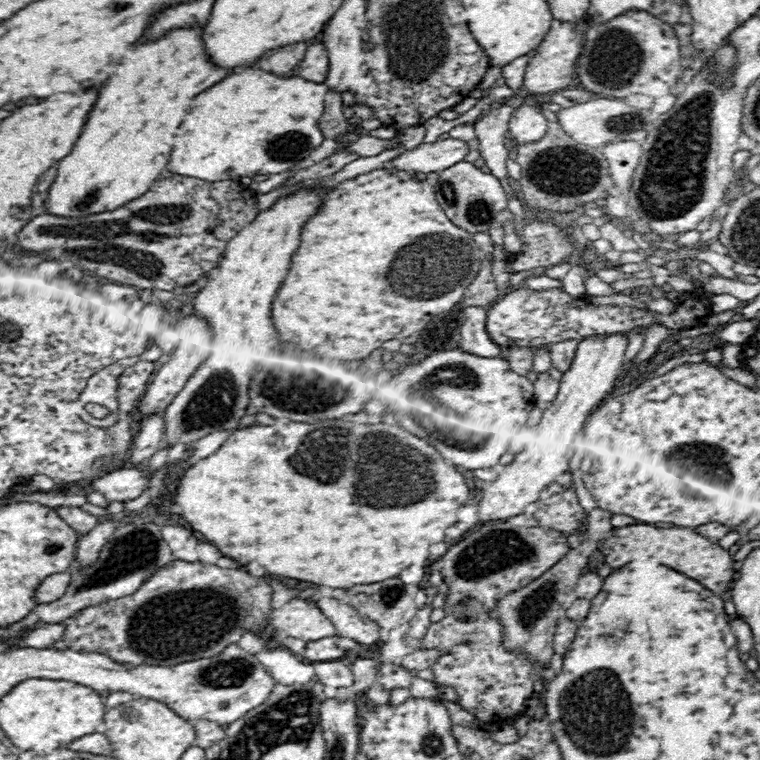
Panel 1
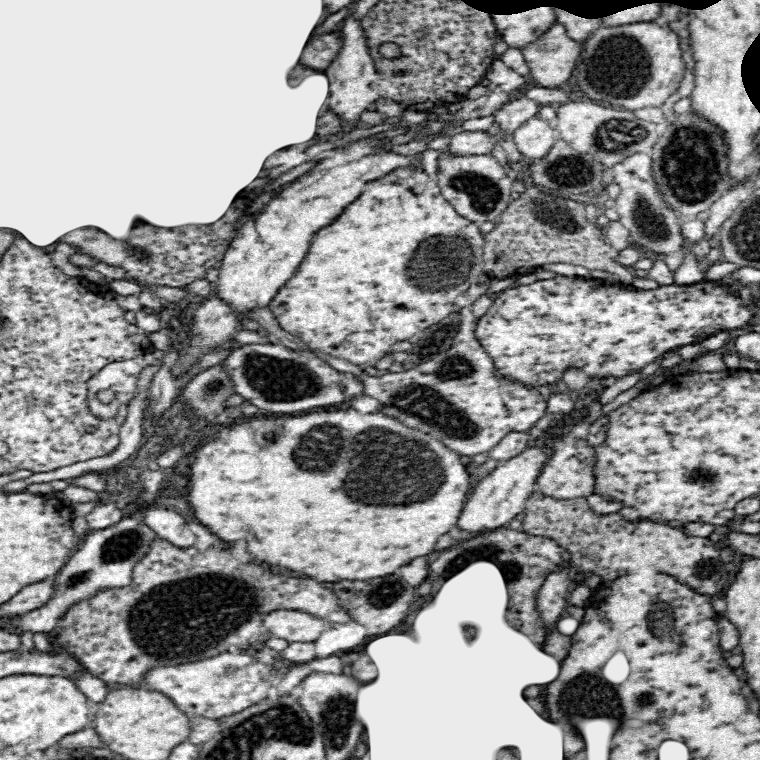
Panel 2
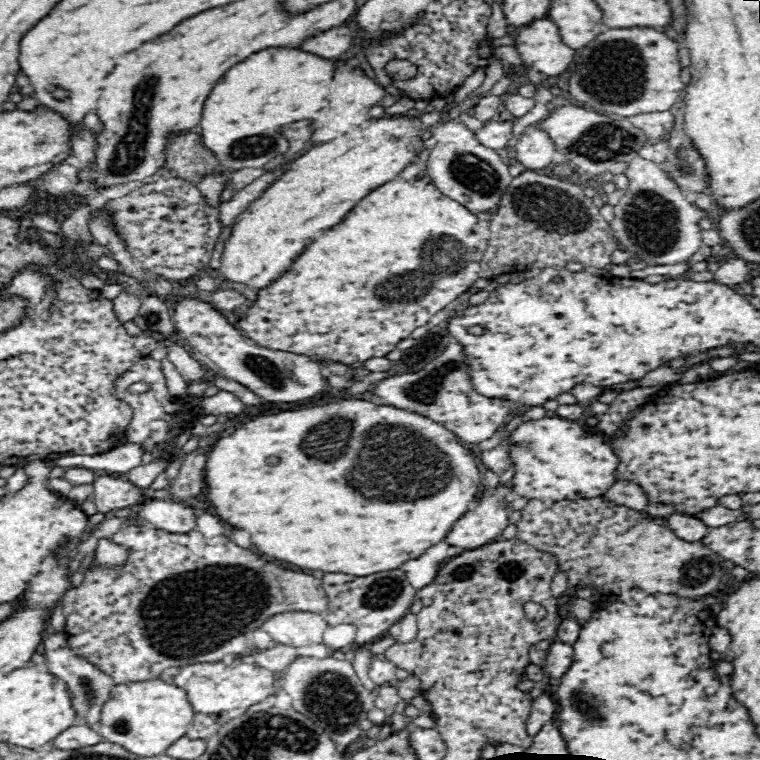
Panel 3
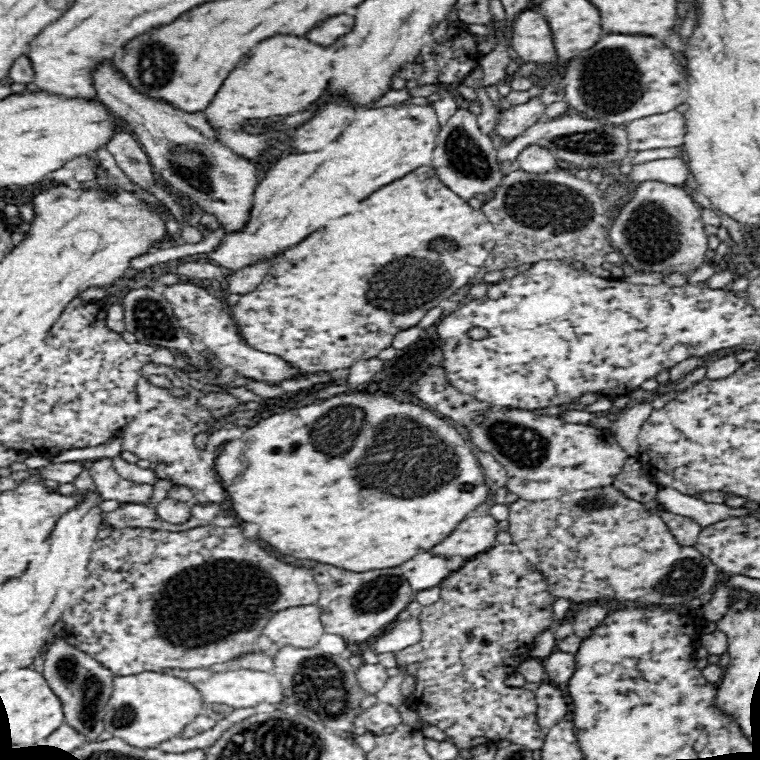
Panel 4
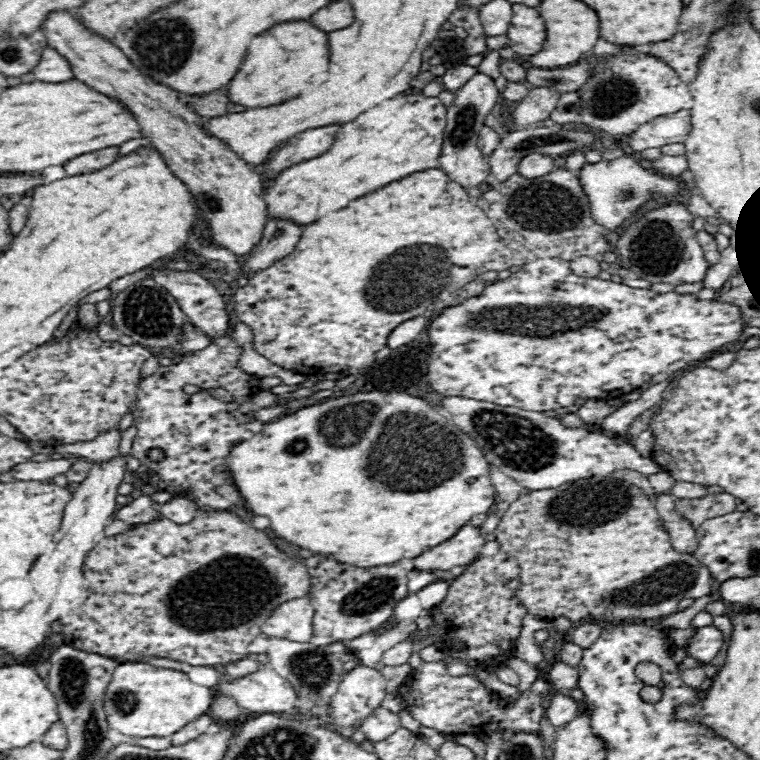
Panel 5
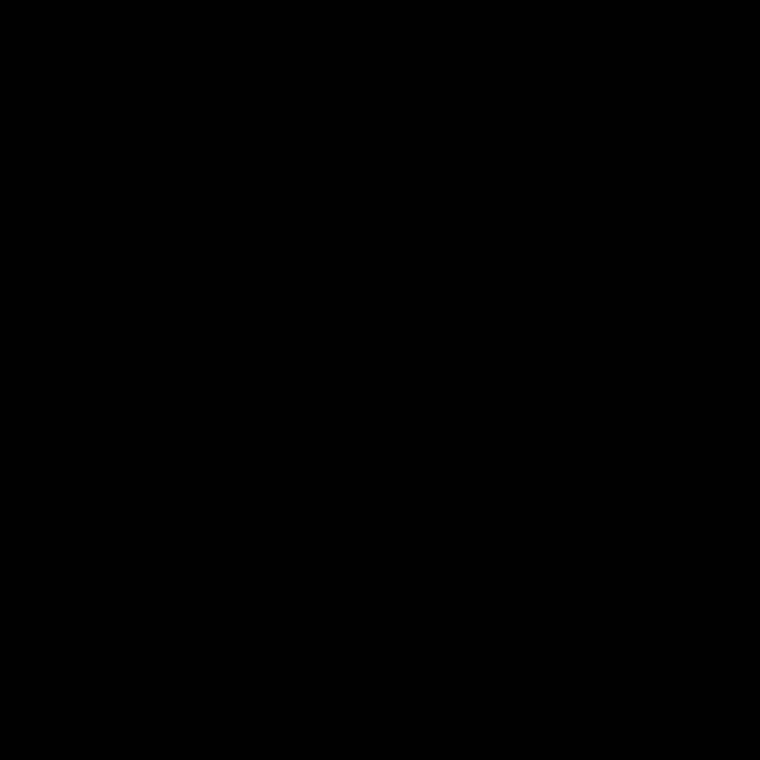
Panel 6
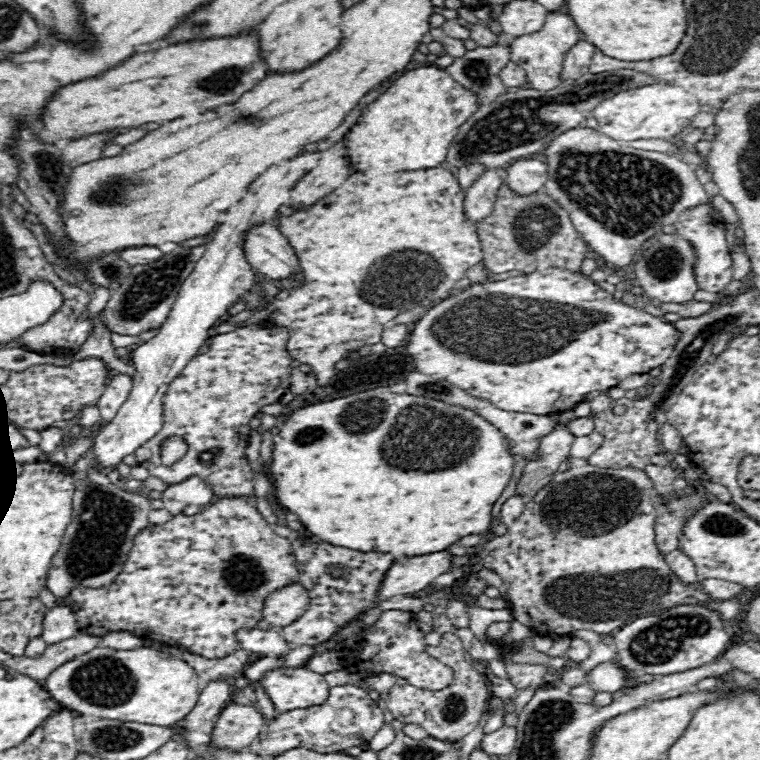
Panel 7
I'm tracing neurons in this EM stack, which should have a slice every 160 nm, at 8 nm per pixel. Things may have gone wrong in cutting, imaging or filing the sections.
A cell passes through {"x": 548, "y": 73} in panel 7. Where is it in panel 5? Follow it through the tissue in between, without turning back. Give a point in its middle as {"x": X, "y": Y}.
{"x": 572, "y": 28}

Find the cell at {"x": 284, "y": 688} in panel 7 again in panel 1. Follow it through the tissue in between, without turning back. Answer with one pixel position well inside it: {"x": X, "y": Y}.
{"x": 223, "y": 689}

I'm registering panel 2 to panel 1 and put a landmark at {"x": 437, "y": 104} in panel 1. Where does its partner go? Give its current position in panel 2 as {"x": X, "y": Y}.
{"x": 443, "y": 106}

